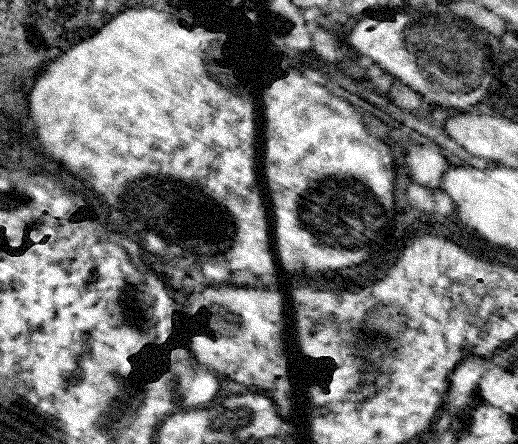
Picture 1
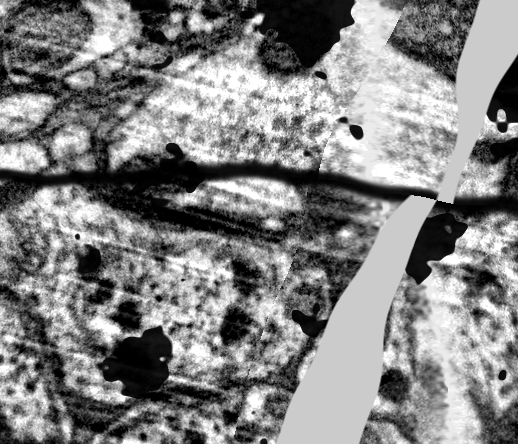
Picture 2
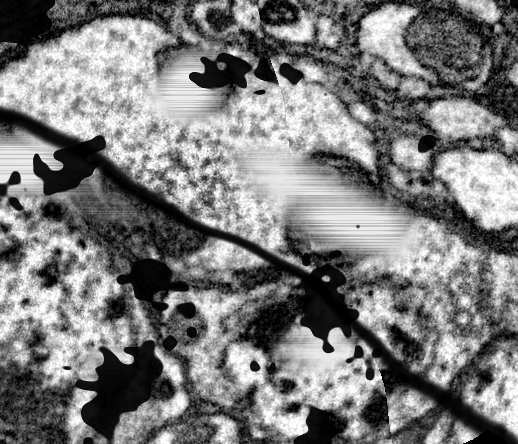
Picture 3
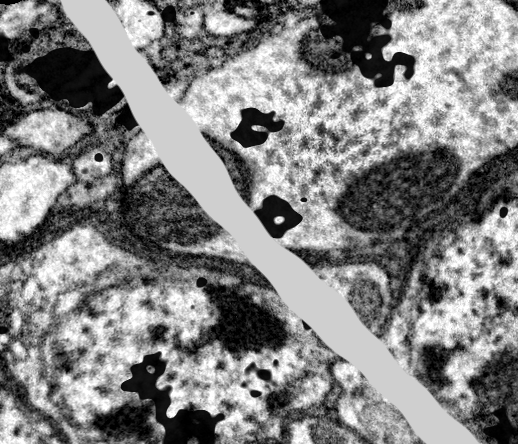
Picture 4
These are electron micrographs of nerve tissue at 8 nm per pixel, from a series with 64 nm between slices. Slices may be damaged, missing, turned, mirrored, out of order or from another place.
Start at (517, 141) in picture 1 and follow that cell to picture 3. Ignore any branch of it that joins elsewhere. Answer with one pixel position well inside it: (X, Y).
(454, 119)

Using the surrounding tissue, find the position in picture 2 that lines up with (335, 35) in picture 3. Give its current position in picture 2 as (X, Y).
(167, 25)

